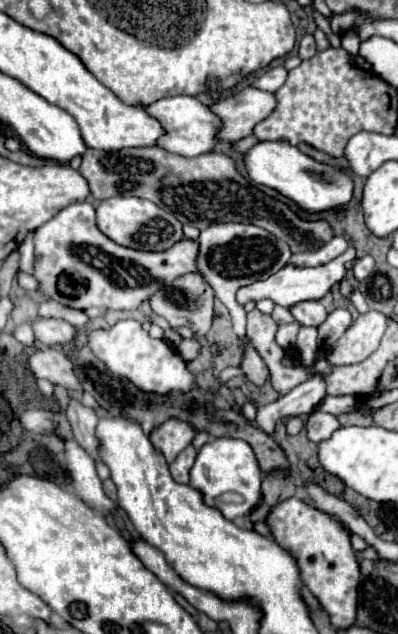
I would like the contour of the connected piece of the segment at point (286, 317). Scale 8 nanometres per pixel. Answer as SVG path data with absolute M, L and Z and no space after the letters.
M276 305L274 311L272 311L272 319L274 319L278 325L284 325L284 323L290 323L294 317L292 317L292 313L290 313L286 307Z

